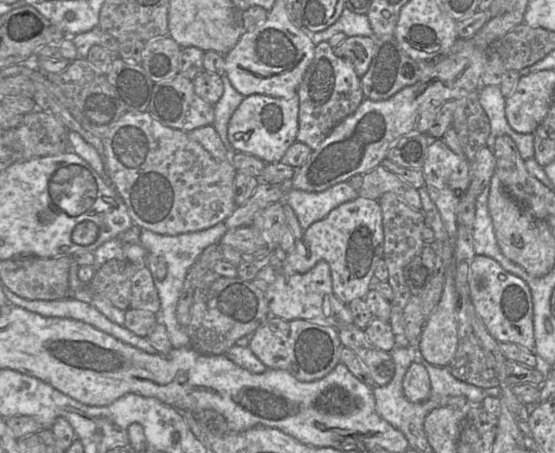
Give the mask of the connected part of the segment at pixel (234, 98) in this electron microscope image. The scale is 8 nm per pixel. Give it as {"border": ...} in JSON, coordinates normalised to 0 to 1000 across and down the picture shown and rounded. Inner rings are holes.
{"border":[[[405,166],[398,174],[402,179],[404,201],[395,223],[384,234],[386,269],[382,278],[398,305],[407,331],[416,340],[427,333],[416,325],[411,309],[411,272],[440,214],[418,192]]]}

